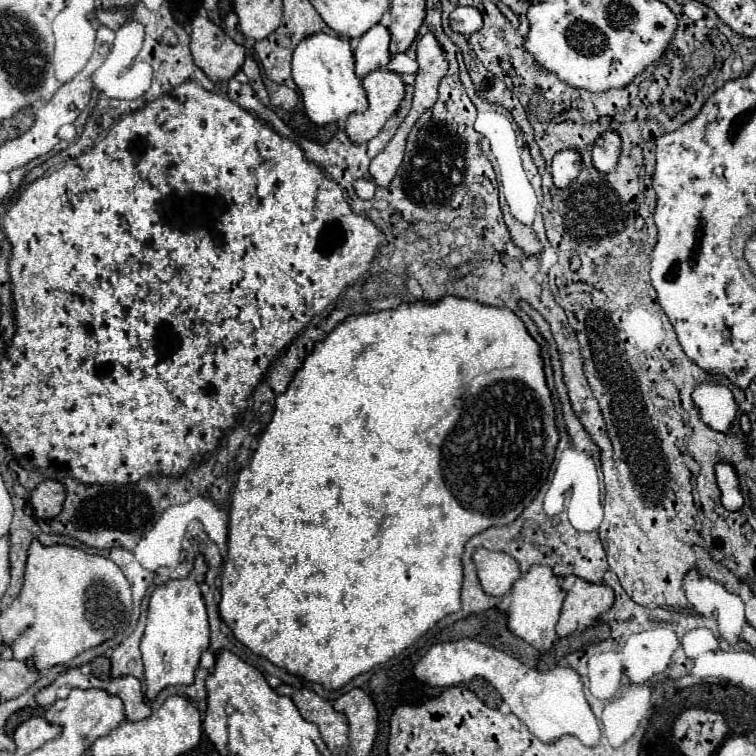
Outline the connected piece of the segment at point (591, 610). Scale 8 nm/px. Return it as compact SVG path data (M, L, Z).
M566 576L562 582L566 590L560 620L556 624L558 636L568 636L574 630L584 630L614 604L614 590L606 584L592 584L582 578Z

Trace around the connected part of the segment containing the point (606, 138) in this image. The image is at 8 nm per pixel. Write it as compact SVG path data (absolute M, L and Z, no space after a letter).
M614 130L604 132L594 142L592 162L594 162L594 166L596 166L598 172L606 174L606 172L610 172L616 166L618 156L620 156L620 144L622 144L622 140L618 138L618 134L614 134Z

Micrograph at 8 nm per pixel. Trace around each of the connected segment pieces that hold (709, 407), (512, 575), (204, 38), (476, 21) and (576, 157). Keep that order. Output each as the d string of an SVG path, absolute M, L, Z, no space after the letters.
M700 384L694 390L694 402L700 408L702 420L718 432L726 432L738 414L732 392L718 384Z
M478 548L474 552L474 564L478 570L480 584L490 596L504 596L512 590L514 580L520 576L518 562L506 552L492 552Z
M196 16L192 20L190 50L196 66L200 66L214 82L230 80L242 68L246 54L244 46L236 44L206 16Z
M458 6L450 14L450 26L454 32L460 34L472 34L482 28L482 14L478 8L472 6Z
M566 148L554 154L552 178L558 188L566 188L582 170L582 154L574 148Z

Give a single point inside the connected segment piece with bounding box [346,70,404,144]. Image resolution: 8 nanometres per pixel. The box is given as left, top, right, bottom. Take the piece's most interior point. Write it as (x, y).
(385, 89)

